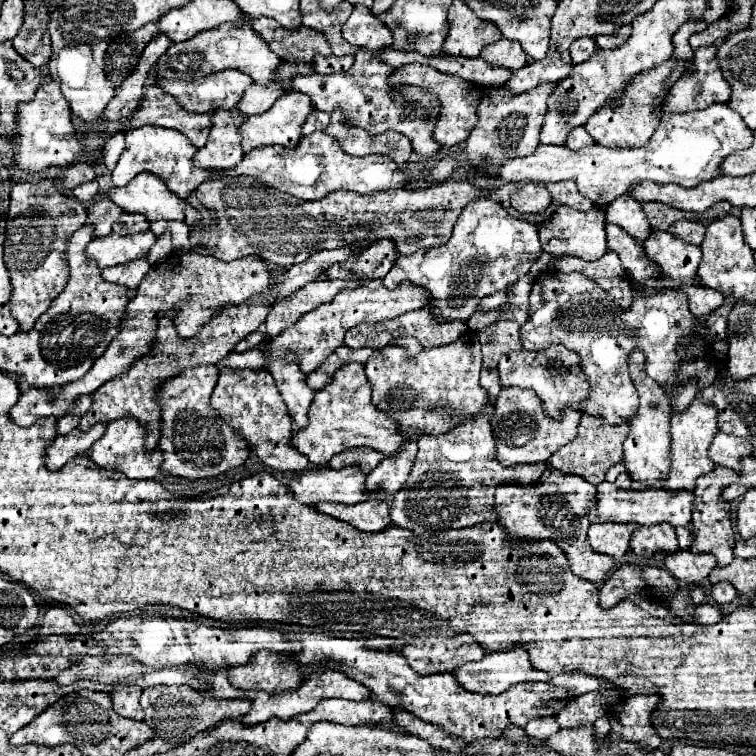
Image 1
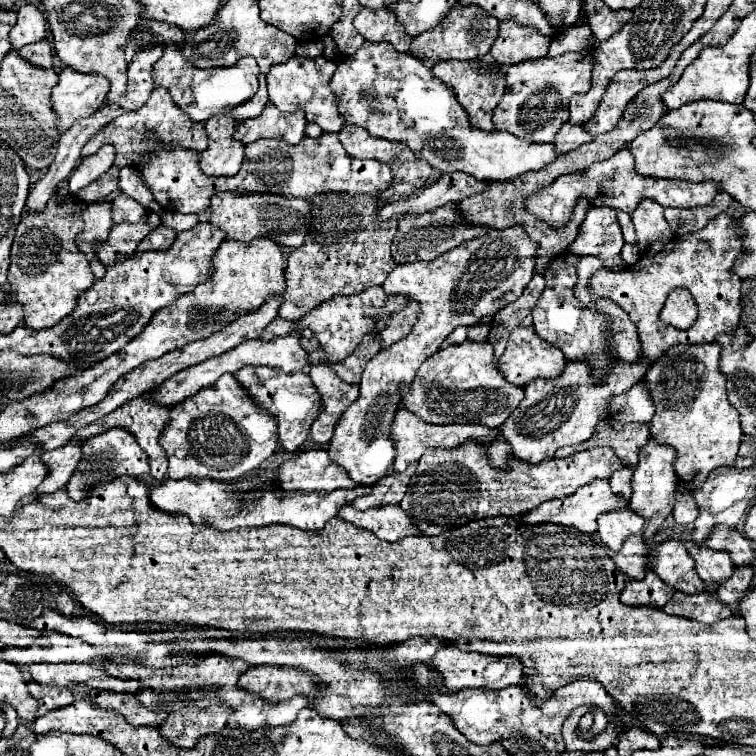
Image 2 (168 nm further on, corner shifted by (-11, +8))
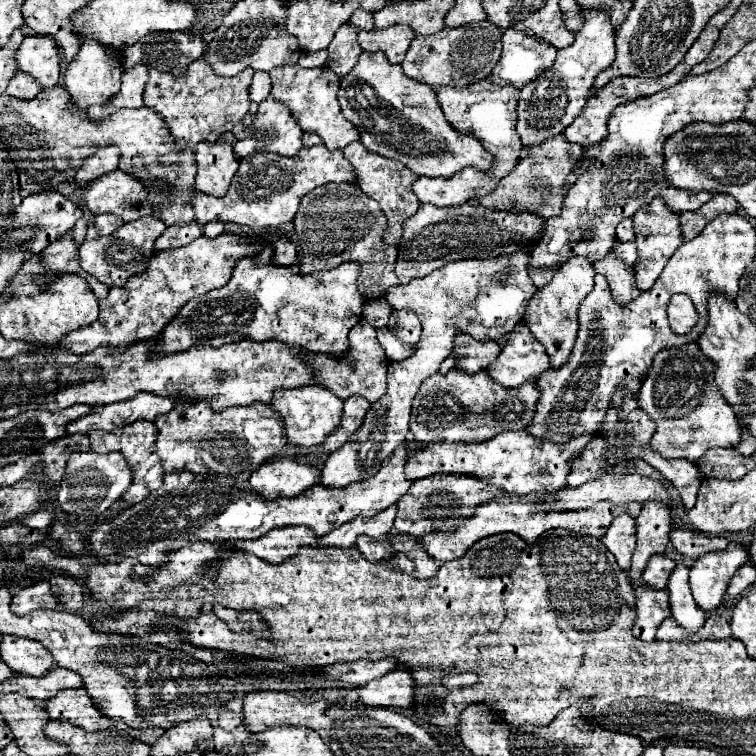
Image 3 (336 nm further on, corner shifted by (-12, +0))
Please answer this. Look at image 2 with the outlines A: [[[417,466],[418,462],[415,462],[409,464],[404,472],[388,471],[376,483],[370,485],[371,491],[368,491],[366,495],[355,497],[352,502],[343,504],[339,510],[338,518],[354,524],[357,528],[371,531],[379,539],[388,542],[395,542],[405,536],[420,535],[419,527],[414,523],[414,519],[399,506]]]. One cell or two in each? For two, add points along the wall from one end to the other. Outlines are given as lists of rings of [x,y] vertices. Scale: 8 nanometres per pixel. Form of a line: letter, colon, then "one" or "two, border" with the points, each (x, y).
A: two, border (352, 502), (361, 510), (383, 503), (398, 504)

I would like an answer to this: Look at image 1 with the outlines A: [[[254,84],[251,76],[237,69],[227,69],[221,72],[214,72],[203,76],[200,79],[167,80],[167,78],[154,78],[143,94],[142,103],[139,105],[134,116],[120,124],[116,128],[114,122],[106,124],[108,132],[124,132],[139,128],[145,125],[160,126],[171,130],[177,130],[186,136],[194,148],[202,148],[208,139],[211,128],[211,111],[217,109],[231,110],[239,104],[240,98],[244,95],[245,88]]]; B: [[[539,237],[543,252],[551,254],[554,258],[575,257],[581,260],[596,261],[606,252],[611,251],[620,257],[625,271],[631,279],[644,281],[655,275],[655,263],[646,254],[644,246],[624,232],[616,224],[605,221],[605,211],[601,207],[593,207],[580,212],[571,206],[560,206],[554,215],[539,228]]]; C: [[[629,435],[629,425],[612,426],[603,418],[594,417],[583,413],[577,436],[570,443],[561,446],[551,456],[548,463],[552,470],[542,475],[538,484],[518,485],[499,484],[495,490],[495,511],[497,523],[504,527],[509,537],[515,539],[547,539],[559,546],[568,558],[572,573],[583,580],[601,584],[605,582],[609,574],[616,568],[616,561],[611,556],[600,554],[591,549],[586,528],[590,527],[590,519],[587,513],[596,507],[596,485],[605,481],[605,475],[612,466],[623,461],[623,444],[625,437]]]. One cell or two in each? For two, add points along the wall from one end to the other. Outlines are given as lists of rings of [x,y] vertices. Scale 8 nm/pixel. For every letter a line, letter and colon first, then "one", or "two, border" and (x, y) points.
A: two, border (152, 82), (157, 84), (188, 111), (209, 113)
B: two, border (606, 222), (604, 231), (609, 250)
C: two, border (552, 470), (575, 473), (595, 486)

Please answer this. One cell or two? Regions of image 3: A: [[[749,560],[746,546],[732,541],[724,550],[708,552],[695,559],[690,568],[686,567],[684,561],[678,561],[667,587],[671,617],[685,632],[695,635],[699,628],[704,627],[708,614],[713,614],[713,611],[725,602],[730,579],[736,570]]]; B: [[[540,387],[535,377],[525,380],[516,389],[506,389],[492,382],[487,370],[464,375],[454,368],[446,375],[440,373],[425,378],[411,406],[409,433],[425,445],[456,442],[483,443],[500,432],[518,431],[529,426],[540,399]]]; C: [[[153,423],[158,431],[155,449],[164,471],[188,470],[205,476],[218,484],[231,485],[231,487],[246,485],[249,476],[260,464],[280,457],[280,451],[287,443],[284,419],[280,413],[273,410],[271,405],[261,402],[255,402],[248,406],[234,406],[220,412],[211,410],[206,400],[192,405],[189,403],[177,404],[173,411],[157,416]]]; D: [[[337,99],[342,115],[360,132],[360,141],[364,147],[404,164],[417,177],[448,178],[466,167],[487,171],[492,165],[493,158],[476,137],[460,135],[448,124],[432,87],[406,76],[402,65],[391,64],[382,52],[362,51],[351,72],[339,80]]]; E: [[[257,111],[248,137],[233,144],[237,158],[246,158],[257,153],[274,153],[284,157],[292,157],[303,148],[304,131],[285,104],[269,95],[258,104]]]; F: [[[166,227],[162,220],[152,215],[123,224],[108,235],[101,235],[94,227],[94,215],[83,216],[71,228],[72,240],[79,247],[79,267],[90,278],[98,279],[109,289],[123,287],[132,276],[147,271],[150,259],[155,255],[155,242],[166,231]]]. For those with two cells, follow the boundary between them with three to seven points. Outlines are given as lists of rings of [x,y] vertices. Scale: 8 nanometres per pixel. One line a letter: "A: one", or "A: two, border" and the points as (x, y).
A: two, border (689, 568), (688, 585), (691, 589), (692, 598), (708, 613)
B: one
C: one
D: one
E: one
F: two, border (87, 216), (85, 238), (79, 247)

